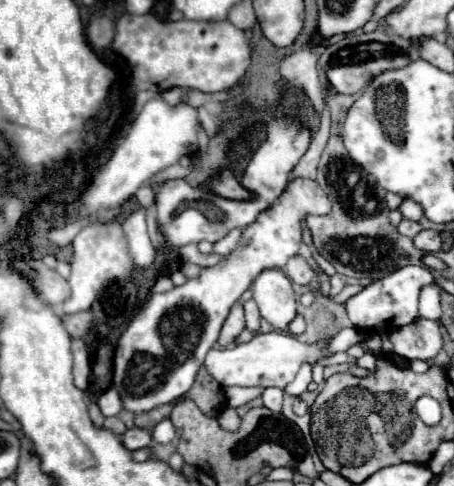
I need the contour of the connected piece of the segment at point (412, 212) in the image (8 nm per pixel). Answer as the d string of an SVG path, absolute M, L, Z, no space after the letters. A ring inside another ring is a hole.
M406 199L406 201L400 205L400 211L402 211L404 219L420 221L420 217L422 217L422 205L416 203L414 199Z

